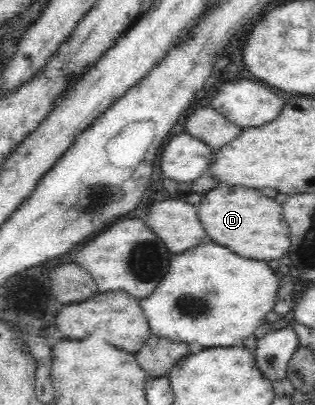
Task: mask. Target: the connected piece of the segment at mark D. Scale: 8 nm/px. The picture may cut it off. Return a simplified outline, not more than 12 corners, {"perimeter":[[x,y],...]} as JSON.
{"perimeter":[[211,188],[197,207],[209,240],[242,258],[289,254],[282,205],[260,189]]}

